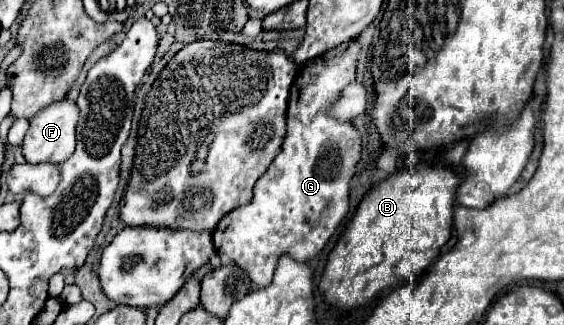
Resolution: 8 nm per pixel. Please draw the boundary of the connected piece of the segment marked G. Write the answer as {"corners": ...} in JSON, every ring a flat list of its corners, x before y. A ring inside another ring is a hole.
{"corners":[[351,39,311,61,307,61,291,85,289,93,289,111,287,111,287,137,283,141,281,153,275,157,271,167,253,187,253,199,229,215,225,215,217,229,213,231,215,251,225,253,229,261,247,271,253,287,265,287,273,279,273,271,279,255,289,253,293,259,309,261,313,259,335,233,337,225,349,211,349,181,355,175,355,167,361,159,361,133,351,121,341,121,329,115,329,107,339,99,343,87,355,83,357,75,357,55,361,43]]}

